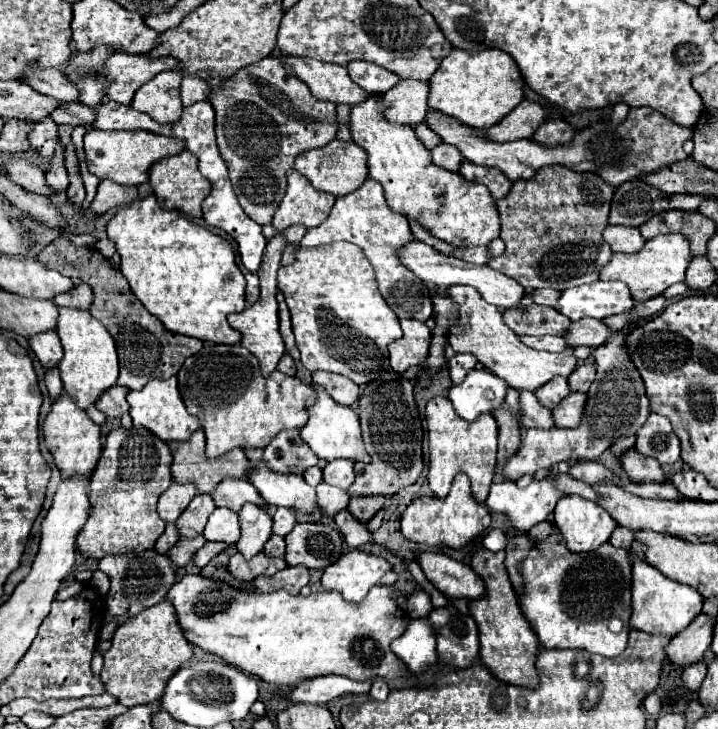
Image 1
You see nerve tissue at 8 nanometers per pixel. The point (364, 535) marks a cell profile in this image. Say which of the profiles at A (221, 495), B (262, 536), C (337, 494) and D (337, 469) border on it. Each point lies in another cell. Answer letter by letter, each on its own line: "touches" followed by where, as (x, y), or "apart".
A: apart
B: apart
C: touches (339, 511)
D: apart

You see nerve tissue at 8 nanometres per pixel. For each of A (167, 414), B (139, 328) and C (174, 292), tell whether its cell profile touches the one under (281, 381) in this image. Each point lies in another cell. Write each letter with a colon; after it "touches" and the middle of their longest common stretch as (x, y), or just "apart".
A: touches (185, 405)
B: touches (189, 356)
C: touches (221, 343)

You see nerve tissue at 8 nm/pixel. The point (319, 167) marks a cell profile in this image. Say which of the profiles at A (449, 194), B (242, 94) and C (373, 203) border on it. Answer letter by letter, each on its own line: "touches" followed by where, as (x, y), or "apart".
A: touches (365, 154)
B: touches (309, 149)
C: touches (355, 189)

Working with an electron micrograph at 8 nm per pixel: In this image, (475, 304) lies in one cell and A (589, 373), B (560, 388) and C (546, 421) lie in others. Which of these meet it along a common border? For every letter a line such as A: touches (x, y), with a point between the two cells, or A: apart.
A: touches (574, 370)
B: touches (550, 380)
C: touches (526, 390)

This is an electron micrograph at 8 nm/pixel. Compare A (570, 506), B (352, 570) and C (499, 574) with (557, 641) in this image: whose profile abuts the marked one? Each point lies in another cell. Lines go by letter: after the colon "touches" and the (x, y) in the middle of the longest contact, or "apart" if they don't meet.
A: touches (576, 552)
B: apart
C: touches (528, 622)

